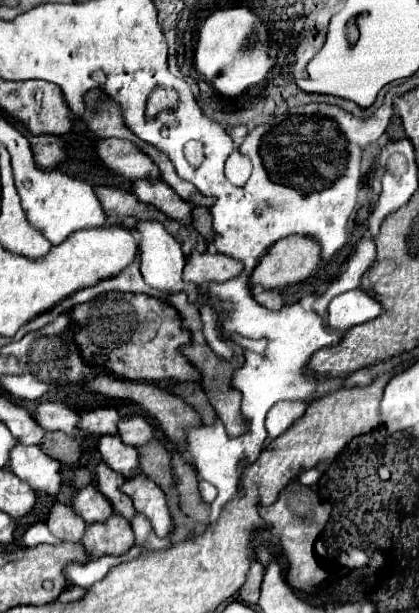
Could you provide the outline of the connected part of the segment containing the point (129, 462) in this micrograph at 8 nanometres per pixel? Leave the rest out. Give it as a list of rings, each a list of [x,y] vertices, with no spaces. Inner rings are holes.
[[[110,434],[110,436],[102,436],[98,440],[98,450],[102,454],[102,460],[116,472],[120,472],[122,476],[134,476],[134,470],[140,468],[140,460],[138,460],[138,450],[124,444],[120,440],[120,436]]]

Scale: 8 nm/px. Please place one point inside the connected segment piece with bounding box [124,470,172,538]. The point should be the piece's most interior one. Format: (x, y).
(148, 499)

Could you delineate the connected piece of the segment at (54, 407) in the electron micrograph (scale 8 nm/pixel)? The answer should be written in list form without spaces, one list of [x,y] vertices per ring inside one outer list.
[[[40,402],[34,410],[34,420],[44,428],[44,430],[60,430],[68,436],[82,436],[82,430],[76,428],[80,416],[74,412],[70,406],[60,404],[60,402]]]

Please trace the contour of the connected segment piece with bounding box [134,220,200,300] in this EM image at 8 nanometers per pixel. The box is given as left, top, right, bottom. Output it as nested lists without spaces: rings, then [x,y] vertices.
[[[138,220],[134,232],[138,238],[138,250],[140,250],[140,272],[146,280],[146,284],[152,288],[158,288],[166,296],[170,292],[186,292],[190,296],[190,300],[196,300],[200,296],[198,288],[184,284],[184,280],[182,280],[182,270],[184,270],[186,258],[184,258],[180,244],[176,242],[176,238],[160,222],[154,222],[154,220]]]

